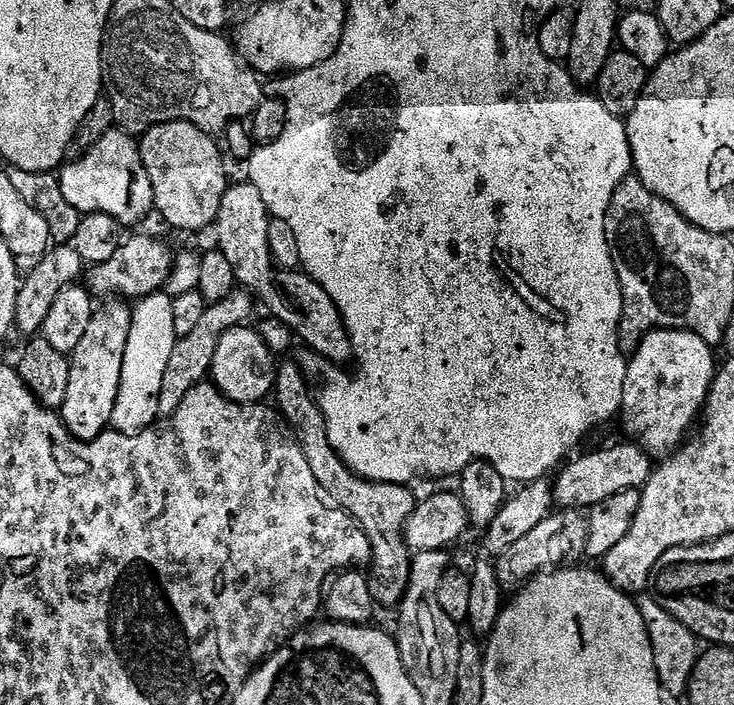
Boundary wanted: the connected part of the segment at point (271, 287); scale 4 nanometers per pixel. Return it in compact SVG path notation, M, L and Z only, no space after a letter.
M251 182L243 183L228 187L222 206L218 206L214 225L216 240L220 243L218 251L226 254L237 285L253 292L268 307L269 314L281 320L306 347L336 364L344 364L347 360L349 363L353 359L352 343L338 306L334 306L330 294L311 280L307 272L278 270L270 250L270 217L266 202L262 202L262 194L258 194Z

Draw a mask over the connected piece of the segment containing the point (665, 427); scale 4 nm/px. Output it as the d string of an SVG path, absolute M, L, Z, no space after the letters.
M658 328L648 333L635 352L631 353L626 370L626 386L622 386L622 402L618 420L624 423L625 437L638 442L649 457L667 458L685 443L688 431L701 419L702 409L708 401L712 379L718 371L718 360L712 357L713 345L707 344L698 334L679 332L673 328Z

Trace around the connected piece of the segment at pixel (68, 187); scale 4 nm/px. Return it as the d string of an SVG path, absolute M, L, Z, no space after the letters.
M113 130L107 132L82 158L65 163L59 169L58 177L61 184L62 195L66 202L81 214L90 212L101 212L110 218L114 218L121 226L128 224L140 224L144 220L144 215L153 211L152 187L150 186L150 174L146 174L146 166L140 157L140 145L127 132Z

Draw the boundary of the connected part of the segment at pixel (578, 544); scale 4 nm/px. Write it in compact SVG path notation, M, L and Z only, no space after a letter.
M556 510L548 515L542 522L538 522L538 526L534 526L534 530L530 530L530 534L526 534L519 542L514 542L514 546L510 546L510 550L506 550L502 555L495 557L496 577L498 578L498 586L501 592L505 594L515 594L524 585L531 580L535 580L537 576L549 571L556 570L561 566L572 566L577 563L579 556L583 557L588 551L588 516L580 510Z

